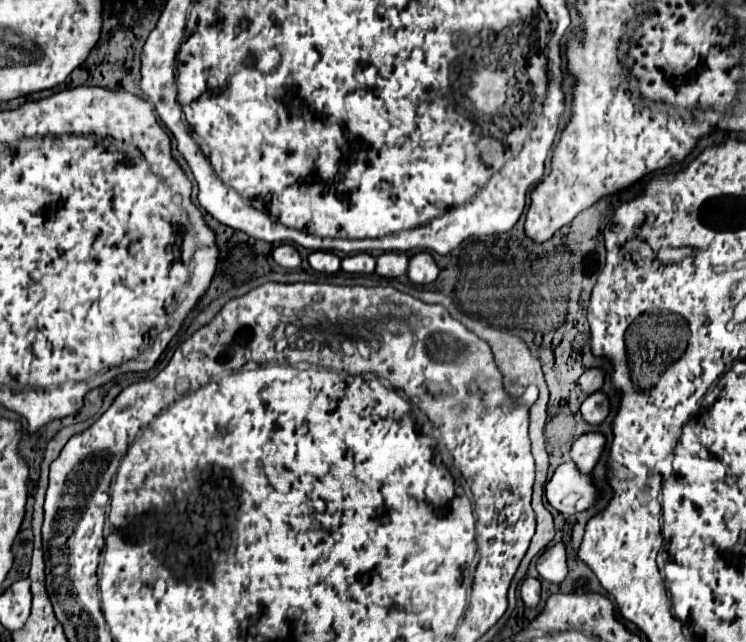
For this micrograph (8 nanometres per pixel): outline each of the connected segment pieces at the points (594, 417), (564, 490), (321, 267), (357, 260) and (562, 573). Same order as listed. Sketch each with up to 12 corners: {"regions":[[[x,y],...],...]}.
{"regions":[[[602,392],[590,394],[582,406],[586,424],[598,426],[608,416]],[[572,462],[556,468],[546,498],[562,516],[596,502],[590,474]],[[312,252],[308,262],[318,272],[338,272],[340,258],[332,252]],[[352,254],[342,260],[348,274],[372,274],[372,254]],[[564,544],[544,550],[538,574],[560,584],[566,578]]]}

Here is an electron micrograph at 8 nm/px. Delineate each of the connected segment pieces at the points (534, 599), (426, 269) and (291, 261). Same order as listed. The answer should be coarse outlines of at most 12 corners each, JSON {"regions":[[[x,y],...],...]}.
{"regions":[[[526,578],[520,597],[528,608],[540,602],[540,582]],[[418,252],[410,258],[412,284],[430,284],[440,268],[432,254]],[[282,244],[272,252],[282,268],[298,268],[300,254]]]}

